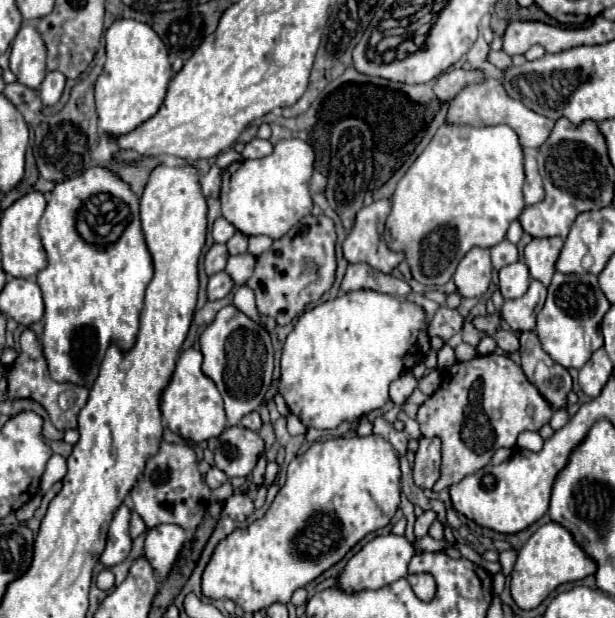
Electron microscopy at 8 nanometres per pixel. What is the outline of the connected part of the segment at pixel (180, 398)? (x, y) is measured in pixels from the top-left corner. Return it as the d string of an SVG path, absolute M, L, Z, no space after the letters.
M190 347L184 353L180 353L170 383L162 389L162 397L160 397L160 411L168 429L180 435L182 439L194 443L218 437L226 429L226 413L224 413L222 397L216 385L208 377L204 377L200 365L202 365L202 353L198 349Z

